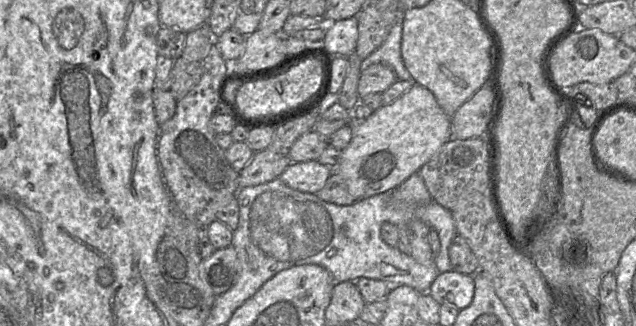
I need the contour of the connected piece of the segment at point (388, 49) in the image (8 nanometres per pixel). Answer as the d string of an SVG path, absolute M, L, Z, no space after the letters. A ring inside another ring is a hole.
M396 23L388 36L374 52L361 62L361 71L372 64L388 64L393 68L397 80L411 80L412 75L407 70L401 53L403 23Z

